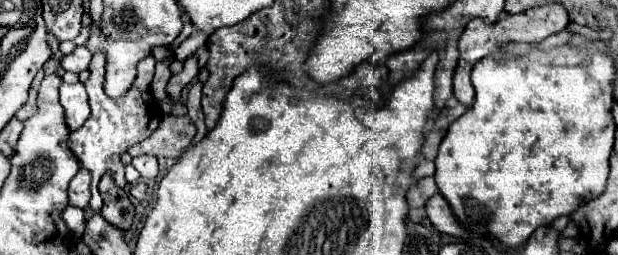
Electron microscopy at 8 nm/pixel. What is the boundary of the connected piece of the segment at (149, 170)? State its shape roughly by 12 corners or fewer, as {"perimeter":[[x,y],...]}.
{"perimeter":[[153,156],[133,158],[133,166],[145,178],[155,178],[159,162]]}

